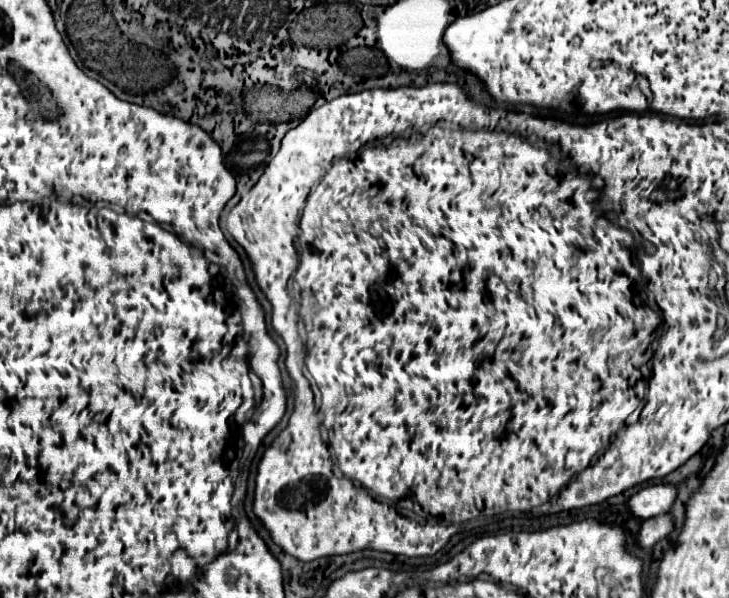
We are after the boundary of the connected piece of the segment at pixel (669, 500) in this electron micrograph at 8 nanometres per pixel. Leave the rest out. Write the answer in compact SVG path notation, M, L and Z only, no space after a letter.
M657 484L657 486L643 488L635 496L631 496L627 500L627 508L637 520L647 520L647 518L653 518L653 516L669 512L675 496L677 496L675 486Z

